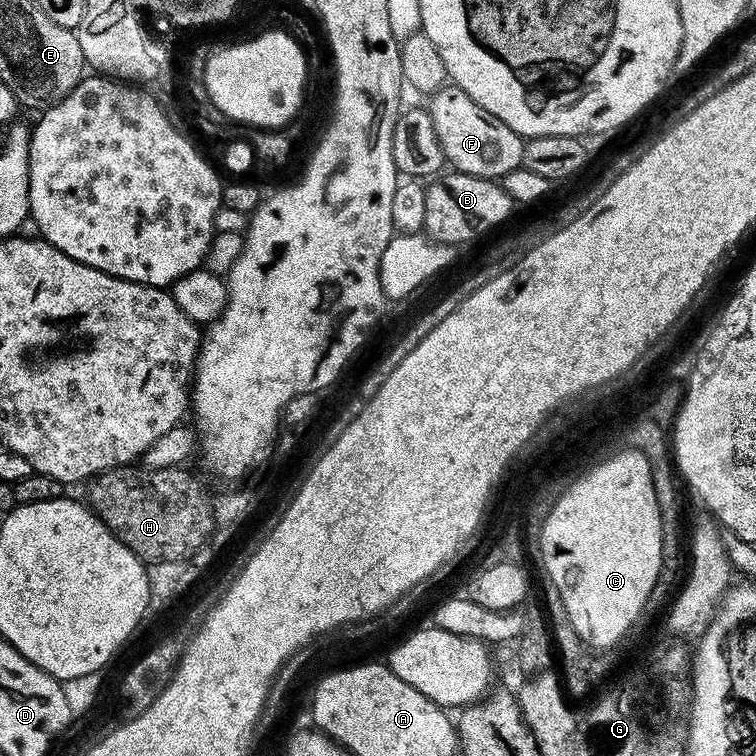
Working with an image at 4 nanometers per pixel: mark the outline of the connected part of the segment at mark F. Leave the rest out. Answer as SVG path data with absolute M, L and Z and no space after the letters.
M446 84L439 88L428 102L431 121L438 135L439 145L447 163L457 172L470 174L476 177L488 179L501 179L510 170L523 165L525 141L516 131L511 130L498 118L494 118L488 111L483 110L465 91L453 84Z

